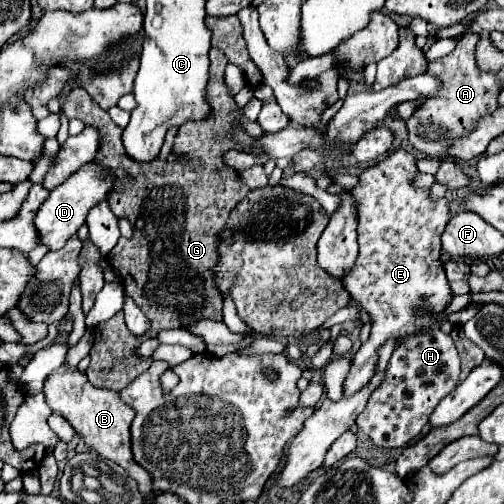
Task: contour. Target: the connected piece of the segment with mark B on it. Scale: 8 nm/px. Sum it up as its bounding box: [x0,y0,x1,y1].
[43,364,153,496]

